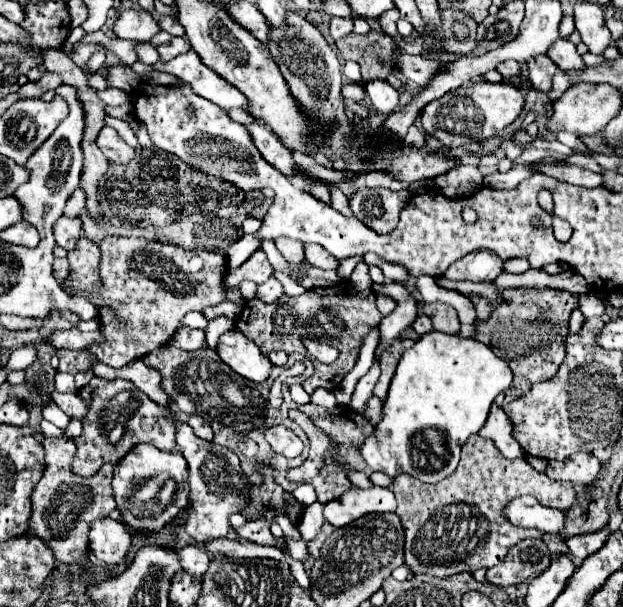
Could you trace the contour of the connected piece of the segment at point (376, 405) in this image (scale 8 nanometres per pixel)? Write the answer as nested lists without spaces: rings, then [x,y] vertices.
[[[372,397],[368,403],[366,403],[366,409],[364,409],[364,419],[368,419],[372,425],[376,425],[378,417],[380,417],[380,411],[382,411],[382,401],[378,397]]]

